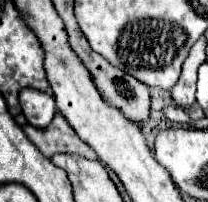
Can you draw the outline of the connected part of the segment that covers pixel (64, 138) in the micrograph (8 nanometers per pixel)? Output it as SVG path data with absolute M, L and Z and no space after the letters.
M56 112L54 120L50 122L48 128L34 128L30 124L22 126L24 134L38 146L38 150L44 156L52 156L56 152L68 152L68 154L80 154L88 160L96 158L92 148L88 148L74 132L70 124L66 124L66 118Z

